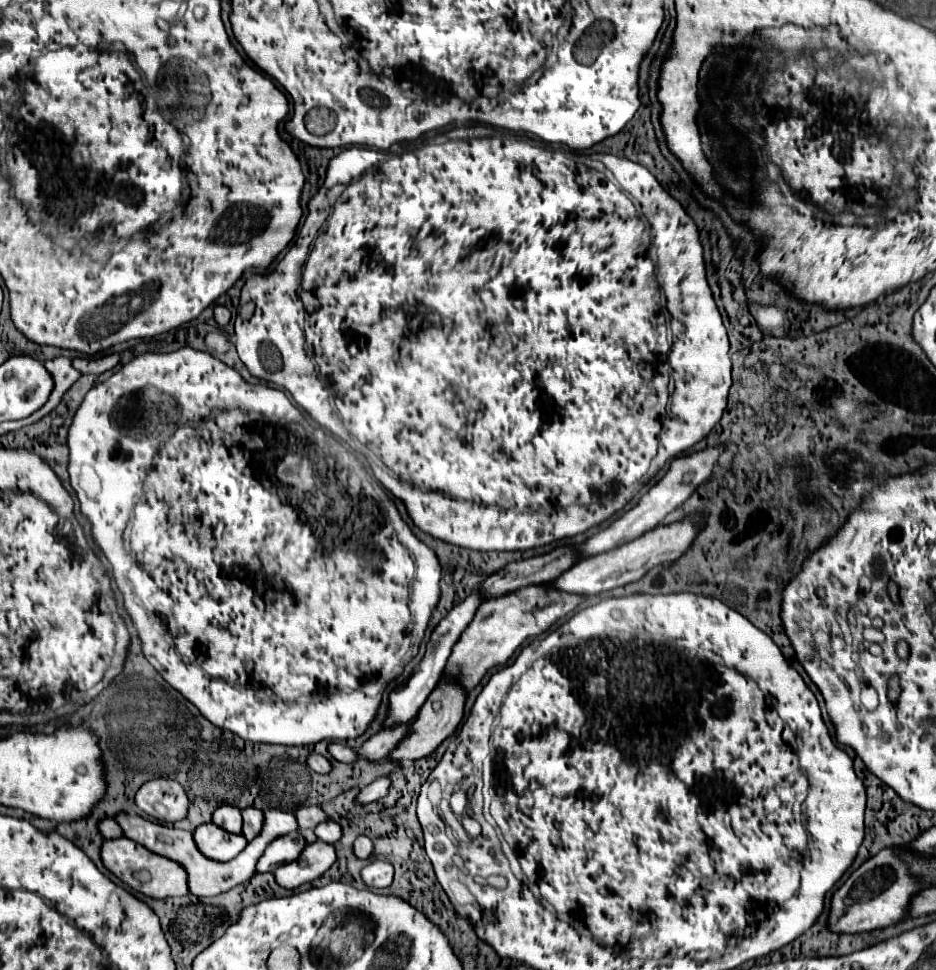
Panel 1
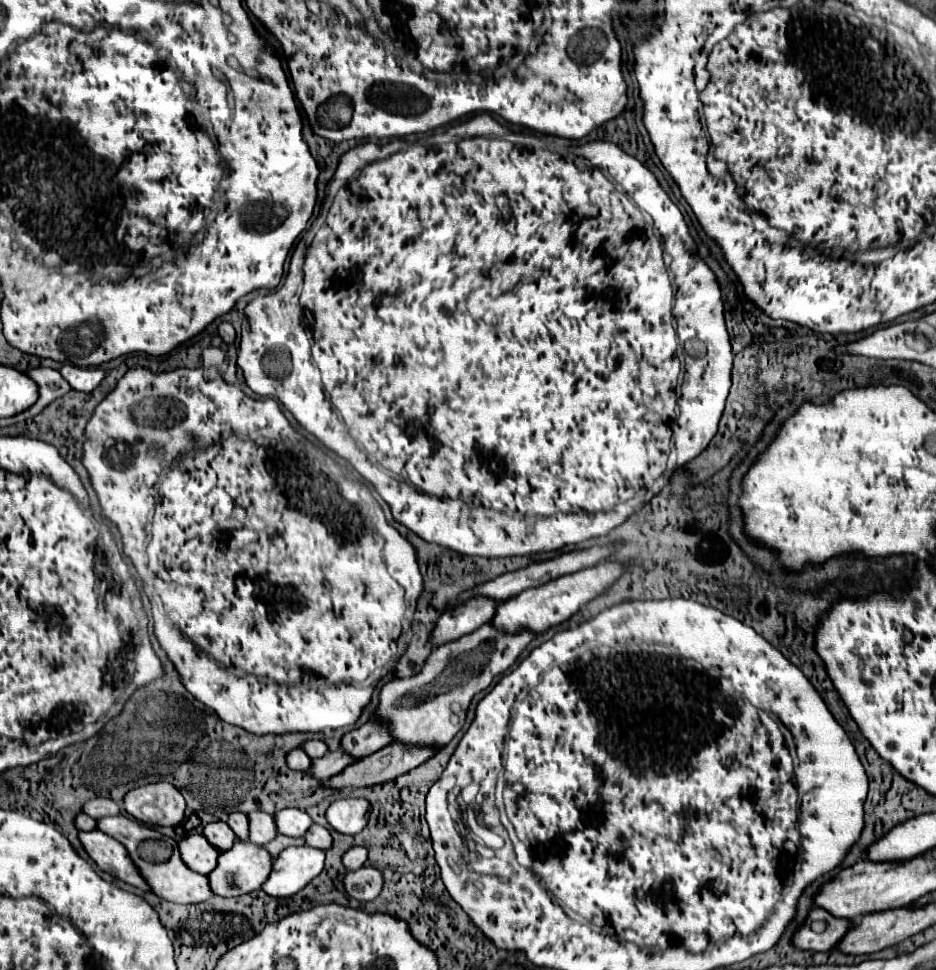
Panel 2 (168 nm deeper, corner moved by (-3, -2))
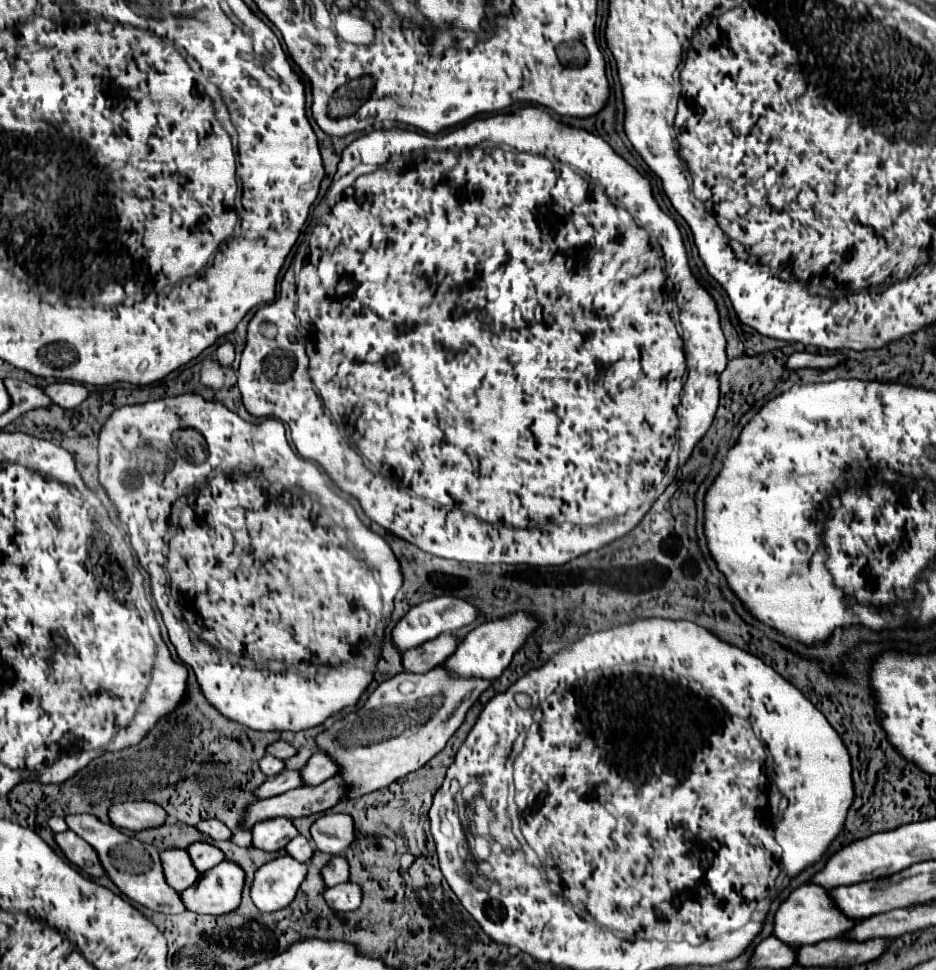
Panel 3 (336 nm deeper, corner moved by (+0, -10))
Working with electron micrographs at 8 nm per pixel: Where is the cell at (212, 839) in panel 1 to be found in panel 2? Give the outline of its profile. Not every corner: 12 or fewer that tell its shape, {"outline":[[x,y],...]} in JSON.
{"outline":[[202,835],[180,839],[178,849],[186,867],[208,875],[220,851]]}

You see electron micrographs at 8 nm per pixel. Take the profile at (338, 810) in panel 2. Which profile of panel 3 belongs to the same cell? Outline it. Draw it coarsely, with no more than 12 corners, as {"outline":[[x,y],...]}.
{"outline":[[345,813],[321,815],[311,825],[315,849],[345,853],[355,821]]}

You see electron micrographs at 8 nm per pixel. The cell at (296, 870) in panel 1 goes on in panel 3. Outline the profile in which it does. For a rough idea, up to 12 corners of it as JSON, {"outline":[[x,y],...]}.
{"outline":[[277,857],[257,869],[251,899],[259,911],[287,907],[307,863]]}

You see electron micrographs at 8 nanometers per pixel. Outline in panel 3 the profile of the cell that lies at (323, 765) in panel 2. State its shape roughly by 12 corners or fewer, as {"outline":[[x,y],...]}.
{"outline":[[285,769],[255,791],[257,799],[303,787],[299,769]]}

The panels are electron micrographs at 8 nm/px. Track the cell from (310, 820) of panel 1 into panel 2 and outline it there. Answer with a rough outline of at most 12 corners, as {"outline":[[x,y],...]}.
{"outline":[[302,809],[274,813],[280,835],[302,837],[312,819]]}

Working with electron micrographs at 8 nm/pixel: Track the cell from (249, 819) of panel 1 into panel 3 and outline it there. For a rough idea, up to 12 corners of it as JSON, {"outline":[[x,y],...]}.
{"outline":[[201,821],[197,829],[221,841],[231,839],[231,829],[221,821]]}

